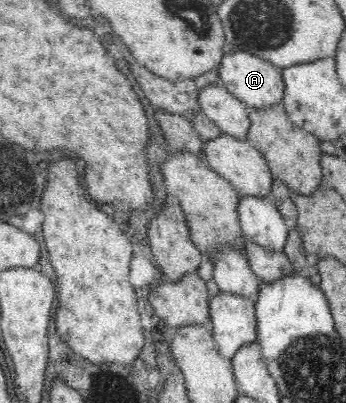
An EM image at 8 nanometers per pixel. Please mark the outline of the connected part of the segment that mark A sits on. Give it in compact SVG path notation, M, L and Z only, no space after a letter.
M235 51L233 54L224 54L217 66L220 76L219 83L241 102L255 108L263 108L281 102L284 81L280 70L279 67L269 63L268 60L239 51Z

